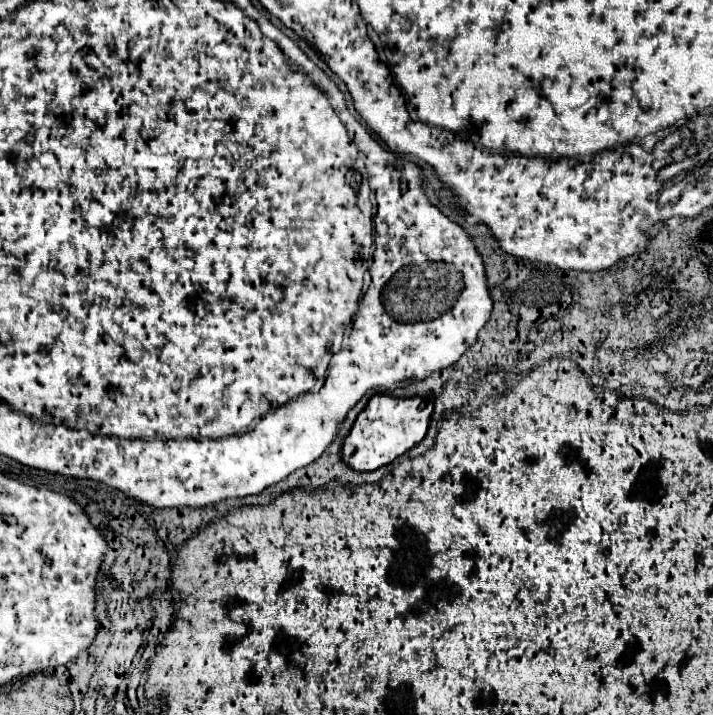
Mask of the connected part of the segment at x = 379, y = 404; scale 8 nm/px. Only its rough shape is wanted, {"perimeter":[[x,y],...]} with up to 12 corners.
{"perimeter":[[375,394],[341,460],[373,472],[427,434],[433,402]]}

